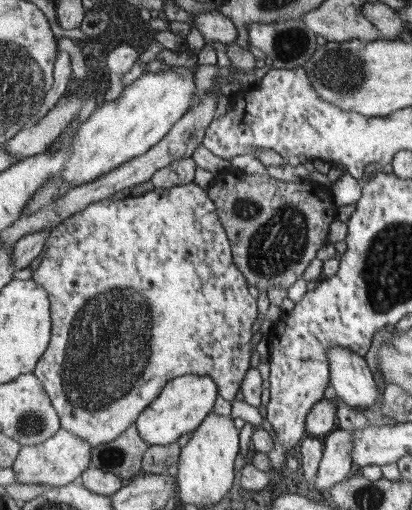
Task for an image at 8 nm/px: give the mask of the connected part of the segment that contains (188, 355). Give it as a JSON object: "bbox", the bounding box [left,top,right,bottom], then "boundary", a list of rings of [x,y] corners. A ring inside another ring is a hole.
{"bbox":[31,182,258,446],"boundary":[[[196,182],[173,188],[158,188],[138,197],[126,196],[125,199],[100,200],[84,207],[80,212],[61,222],[58,228],[53,228],[43,247],[44,256],[38,268],[33,270],[31,280],[50,292],[50,312],[54,312],[54,340],[50,340],[50,352],[42,356],[42,364],[34,368],[34,374],[44,382],[45,391],[49,394],[54,408],[61,421],[61,428],[68,430],[86,440],[90,446],[108,443],[118,438],[122,432],[129,430],[134,421],[146,410],[166,383],[179,376],[198,375],[210,376],[218,386],[218,394],[224,400],[240,397],[241,384],[246,372],[250,369],[250,356],[254,352],[252,328],[258,320],[255,296],[250,296],[246,286],[245,276],[233,260],[228,244],[228,234],[218,217],[218,208],[214,200],[210,200],[207,188]]]}

